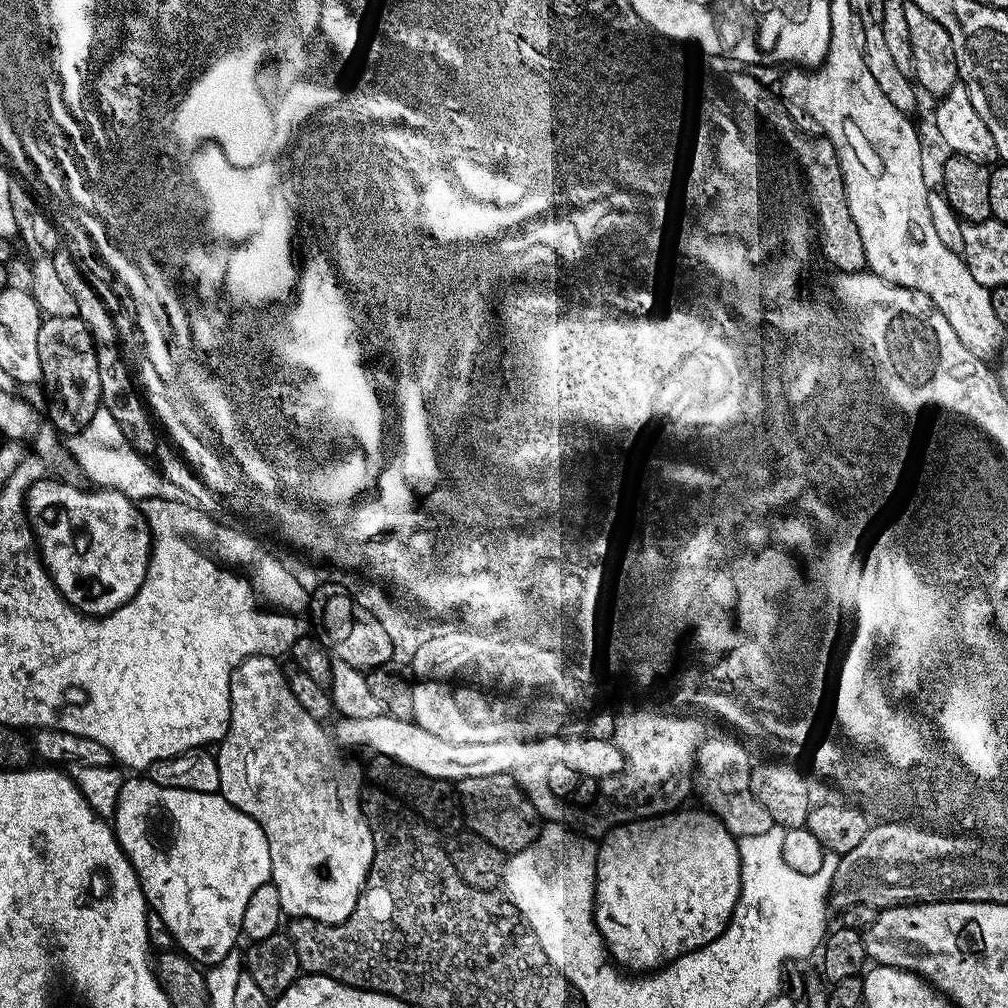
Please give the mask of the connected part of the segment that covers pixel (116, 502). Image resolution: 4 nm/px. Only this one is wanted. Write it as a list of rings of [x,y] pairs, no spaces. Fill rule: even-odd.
[[[41,478],[28,489],[26,493],[26,515],[29,524],[32,525],[32,534],[36,538],[36,546],[40,553],[40,559],[44,565],[44,569],[48,571],[48,577],[54,582],[56,589],[64,595],[65,600],[74,605],[74,607],[83,612],[85,616],[101,617],[107,616],[109,612],[118,610],[130,598],[134,598],[134,594],[142,586],[142,582],[150,575],[150,561],[152,558],[152,535],[148,530],[148,524],[144,521],[144,514],[139,507],[128,497],[124,497],[122,493],[116,492],[114,489],[97,487],[94,492],[87,492],[84,488],[75,488],[72,484],[59,484],[56,480],[48,480],[49,478]]]

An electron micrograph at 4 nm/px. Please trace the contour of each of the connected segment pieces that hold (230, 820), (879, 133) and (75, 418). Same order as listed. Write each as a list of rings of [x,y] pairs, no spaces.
[[[143,775],[133,776],[136,776],[133,780],[132,777],[125,779],[118,794],[114,831],[120,849],[136,871],[149,909],[155,919],[157,916],[164,923],[161,925],[172,936],[175,947],[201,966],[222,962],[222,958],[237,947],[236,939],[241,939],[242,914],[246,914],[250,894],[271,881],[270,846],[266,834],[254,818],[242,814],[219,792],[174,790],[170,786],[158,786],[158,782]]]
[[[833,38],[828,47],[828,56],[824,59],[824,63],[819,65],[815,70],[785,71],[782,81],[782,89],[784,88],[784,92],[782,91],[783,99],[791,102],[793,105],[795,105],[794,103],[801,104],[812,115],[813,122],[817,124],[815,127],[823,135],[828,136],[830,142],[836,147],[836,153],[842,166],[842,174],[844,175],[846,200],[850,206],[850,216],[854,218],[854,224],[858,226],[858,234],[862,238],[862,248],[867,260],[867,271],[874,273],[874,275],[880,275],[886,282],[913,288],[929,296],[932,300],[932,305],[944,315],[946,322],[950,322],[950,326],[954,326],[954,334],[958,334],[958,338],[962,338],[962,346],[966,346],[966,350],[970,350],[976,356],[984,356],[994,350],[996,352],[1002,344],[1000,342],[1002,327],[998,318],[995,317],[994,309],[991,306],[989,288],[982,286],[982,282],[978,282],[978,278],[974,278],[974,274],[970,274],[968,264],[964,261],[963,255],[955,253],[954,250],[950,250],[938,238],[937,231],[934,230],[933,219],[930,216],[930,210],[927,208],[927,196],[930,191],[930,185],[924,181],[924,156],[920,153],[920,136],[916,133],[915,126],[908,121],[911,119],[905,113],[900,112],[898,106],[894,106],[894,102],[890,102],[890,98],[886,98],[886,94],[882,94],[882,89],[878,86],[878,82],[874,82],[874,74],[870,74],[870,70],[866,68],[866,58],[864,57],[864,52],[860,49],[860,40],[856,38],[853,38],[853,40],[850,39],[852,38]]]
[[[79,314],[71,316],[70,318],[58,318],[57,316],[47,317],[41,323],[40,335],[43,340],[43,351],[40,353],[40,371],[42,373],[42,389],[48,395],[48,416],[46,412],[47,423],[51,424],[56,429],[61,437],[67,438],[69,436],[78,435],[84,427],[90,423],[94,418],[95,410],[101,403],[100,394],[95,383],[89,382],[84,388],[84,380],[80,376],[75,376],[70,369],[64,365],[64,360],[60,356],[55,356],[52,352],[61,352],[64,356],[88,356],[88,358],[95,357],[94,342],[92,336],[88,333],[88,328],[82,322]]]

